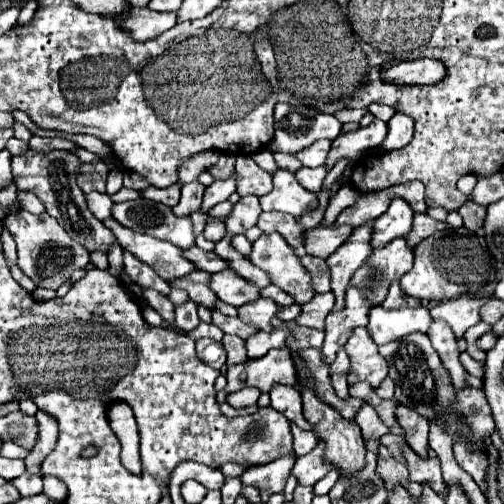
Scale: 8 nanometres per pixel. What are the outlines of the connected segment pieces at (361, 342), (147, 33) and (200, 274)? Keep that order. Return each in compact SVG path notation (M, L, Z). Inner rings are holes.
M356 327L352 331L346 341L346 353L350 359L348 385L366 381L376 389L380 381L388 375L388 363L378 353L378 347L374 345L366 327Z
M142 7L116 15L116 21L134 41L150 41L152 37L158 37L176 25L176 13L156 13L148 7Z
M192 271L184 277L172 279L170 285L178 287L178 289L184 289L196 305L204 305L204 307L212 309L214 303L216 303L216 295L208 289L208 277L210 275L206 275L204 271Z

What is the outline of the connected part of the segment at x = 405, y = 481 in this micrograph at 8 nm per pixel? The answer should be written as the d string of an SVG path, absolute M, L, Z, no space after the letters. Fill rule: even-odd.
M380 445L380 449L378 449L378 469L376 471L380 473L388 491L392 491L396 485L402 485L414 499L418 499L422 495L422 487L408 479L406 465L398 463L384 445Z

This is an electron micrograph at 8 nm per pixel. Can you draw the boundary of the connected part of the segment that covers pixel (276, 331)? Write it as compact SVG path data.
M278 317L272 319L272 333L264 333L264 331L256 331L254 337L248 337L246 343L246 353L250 359L258 359L264 357L270 349L274 347L286 347L286 337L288 337L288 329L282 325L282 321Z

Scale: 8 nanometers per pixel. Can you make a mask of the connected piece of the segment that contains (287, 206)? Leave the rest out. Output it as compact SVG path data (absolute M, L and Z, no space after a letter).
M278 169L274 173L272 191L260 197L262 211L282 211L292 217L308 213L308 205L312 201L316 201L316 195L312 191L304 191L296 177L286 169Z

